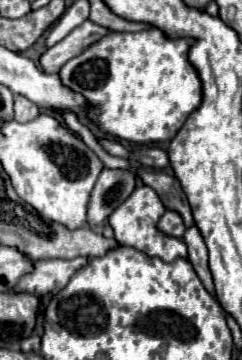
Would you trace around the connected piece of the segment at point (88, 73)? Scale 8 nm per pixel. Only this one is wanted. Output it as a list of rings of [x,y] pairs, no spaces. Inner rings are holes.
[[[152,27],[136,33],[110,31],[60,71],[60,81],[74,93],[84,95],[84,113],[112,139],[132,143],[170,141],[186,117],[202,101],[202,85],[188,61],[190,39],[168,39]]]

